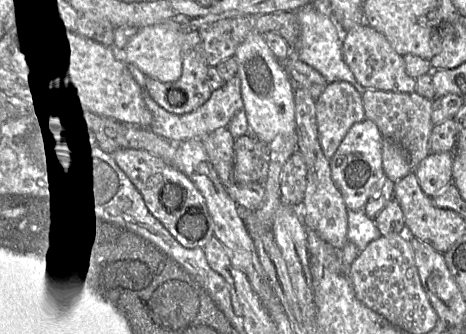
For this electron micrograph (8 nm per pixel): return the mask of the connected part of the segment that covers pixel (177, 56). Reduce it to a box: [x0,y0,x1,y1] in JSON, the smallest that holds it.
[122,21,187,82]

